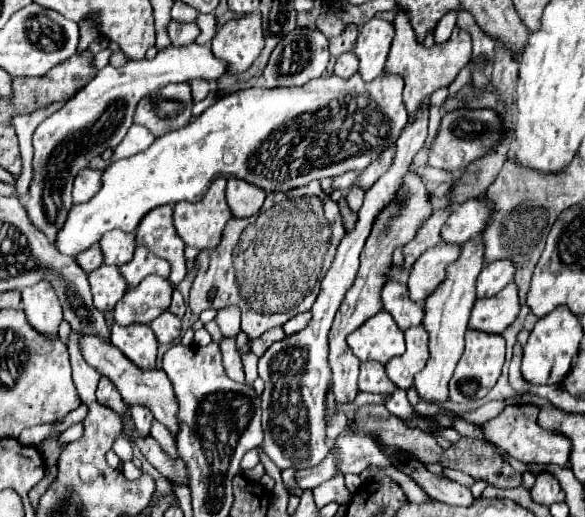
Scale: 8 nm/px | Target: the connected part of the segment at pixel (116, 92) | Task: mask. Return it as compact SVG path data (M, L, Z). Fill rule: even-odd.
M189 44L185 48L165 48L153 60L129 60L125 66L115 68L107 64L97 72L97 76L83 86L73 98L69 98L63 108L45 118L33 134L33 180L29 186L29 198L25 210L31 224L41 230L53 244L57 242L57 232L65 224L71 202L71 186L75 176L89 166L93 156L99 156L105 148L115 148L133 124L133 112L141 98L159 92L171 82L189 80L219 80L227 72L225 60L213 56L209 46Z

